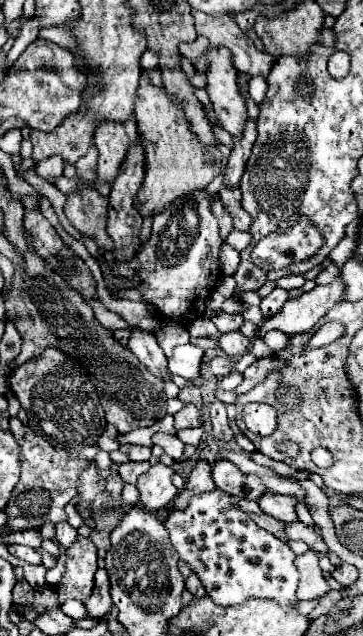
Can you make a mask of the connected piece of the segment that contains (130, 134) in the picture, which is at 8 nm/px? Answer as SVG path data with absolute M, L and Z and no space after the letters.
M130 117L126 123L102 121L94 133L94 145L98 149L98 177L106 183L114 183L122 169L122 161L134 141L138 139L136 121Z

